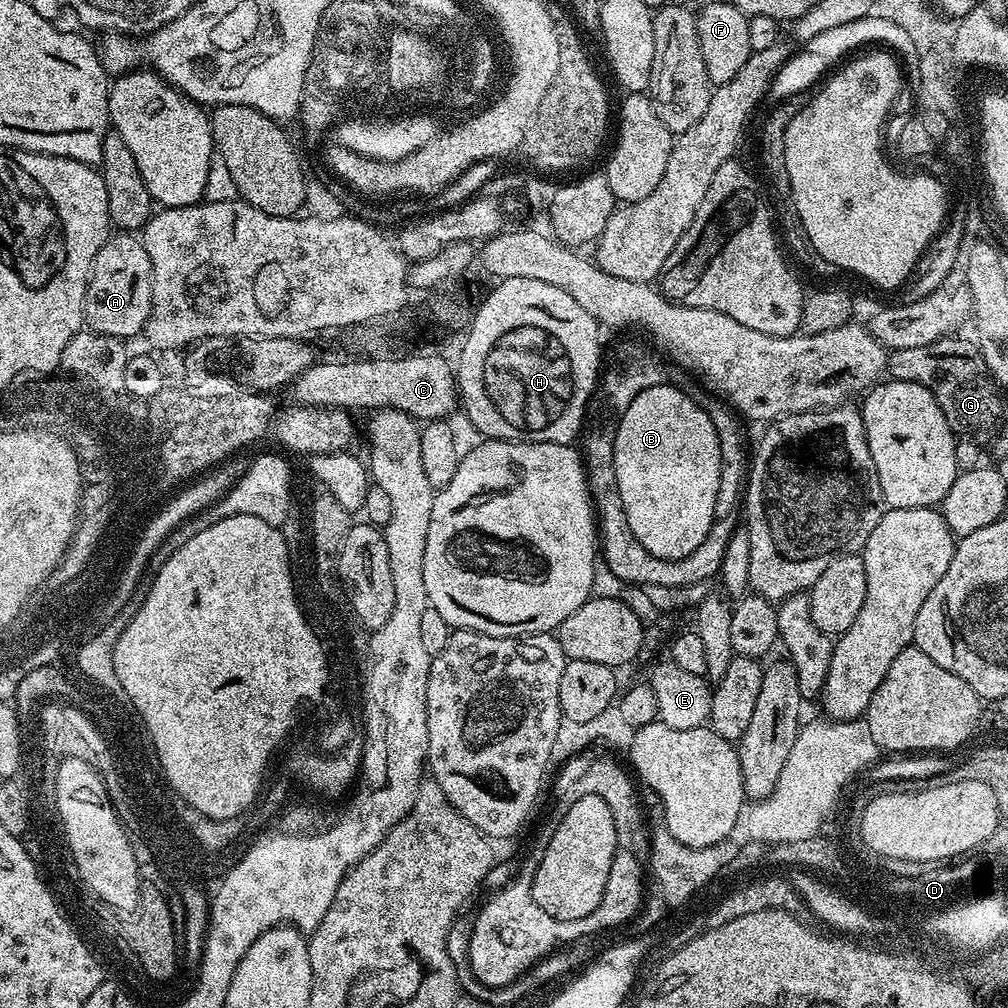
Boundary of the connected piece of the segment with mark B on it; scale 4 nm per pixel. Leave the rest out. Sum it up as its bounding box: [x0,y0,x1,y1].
[611,384,720,560]

